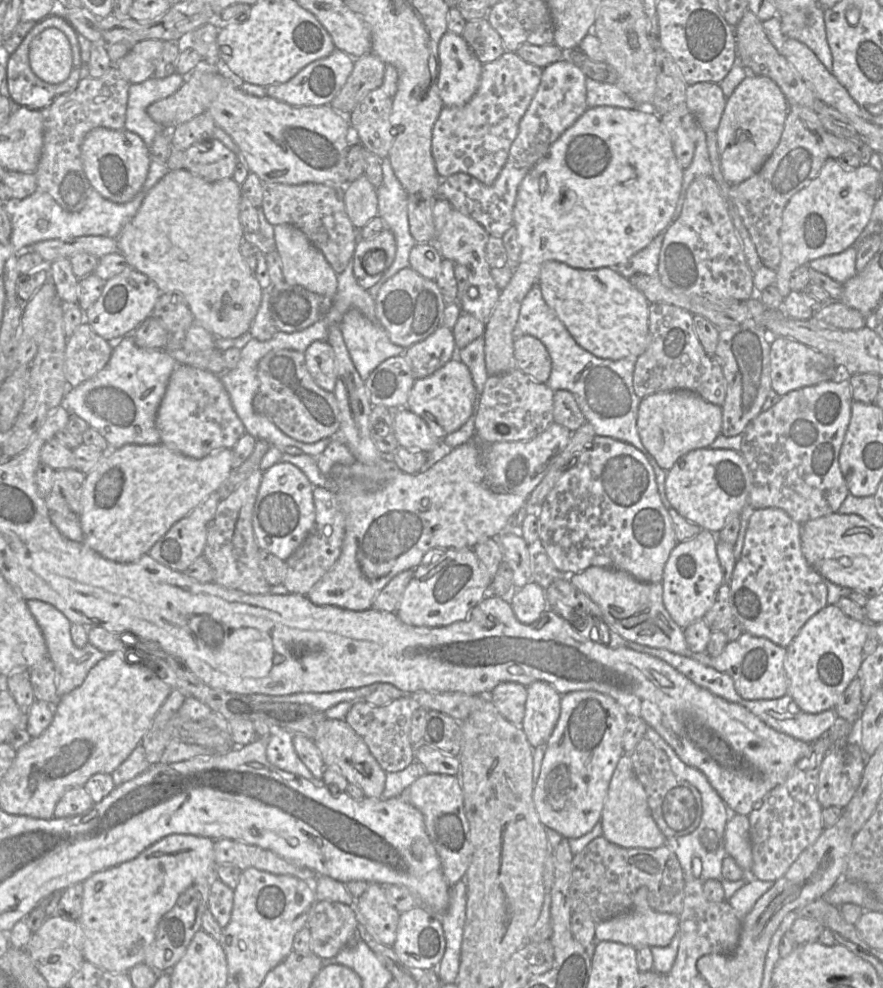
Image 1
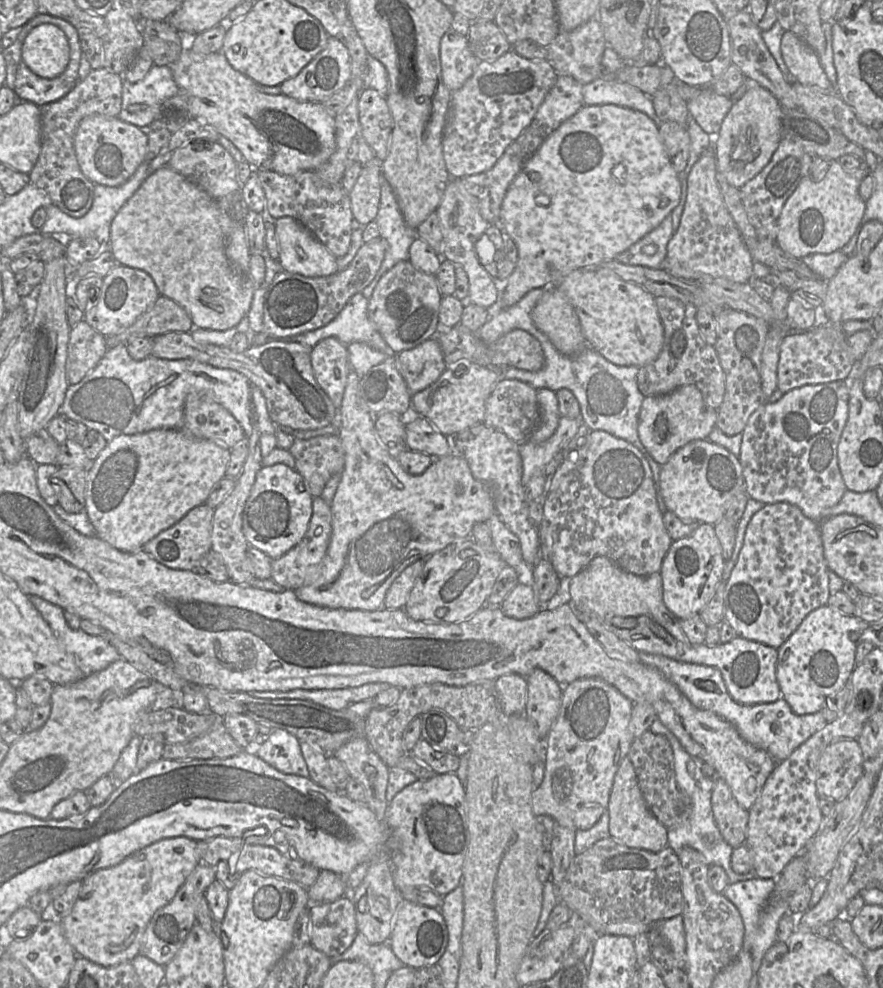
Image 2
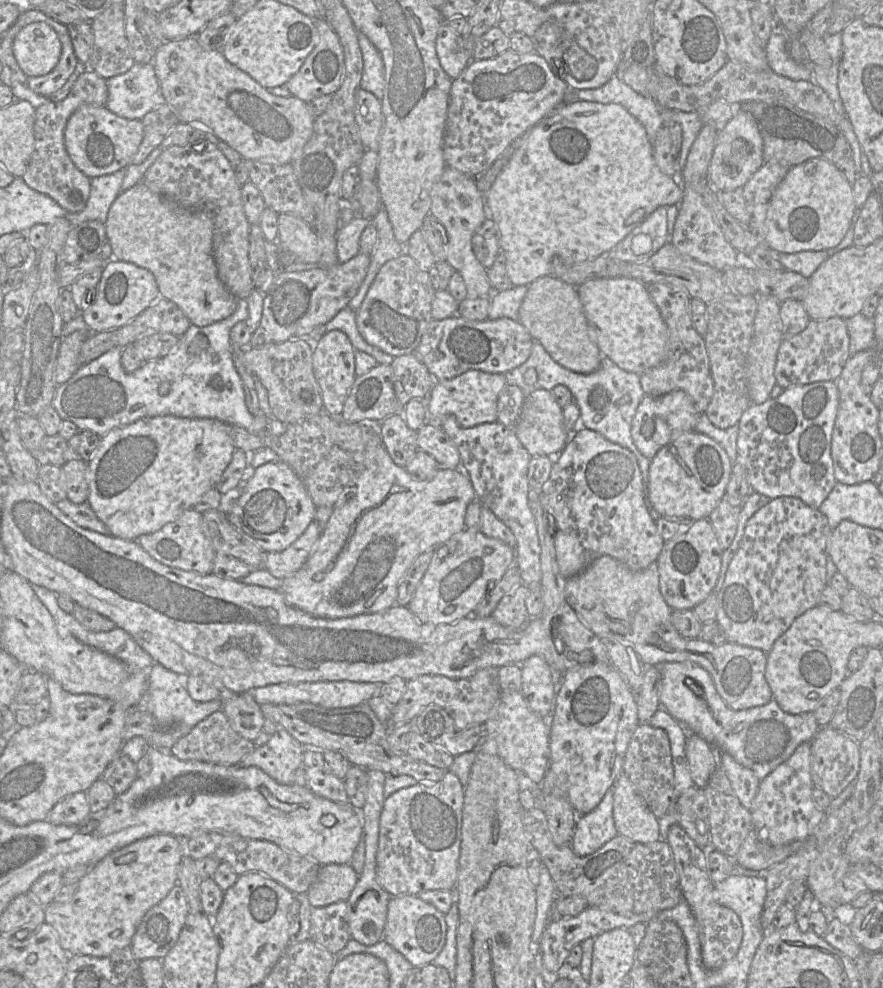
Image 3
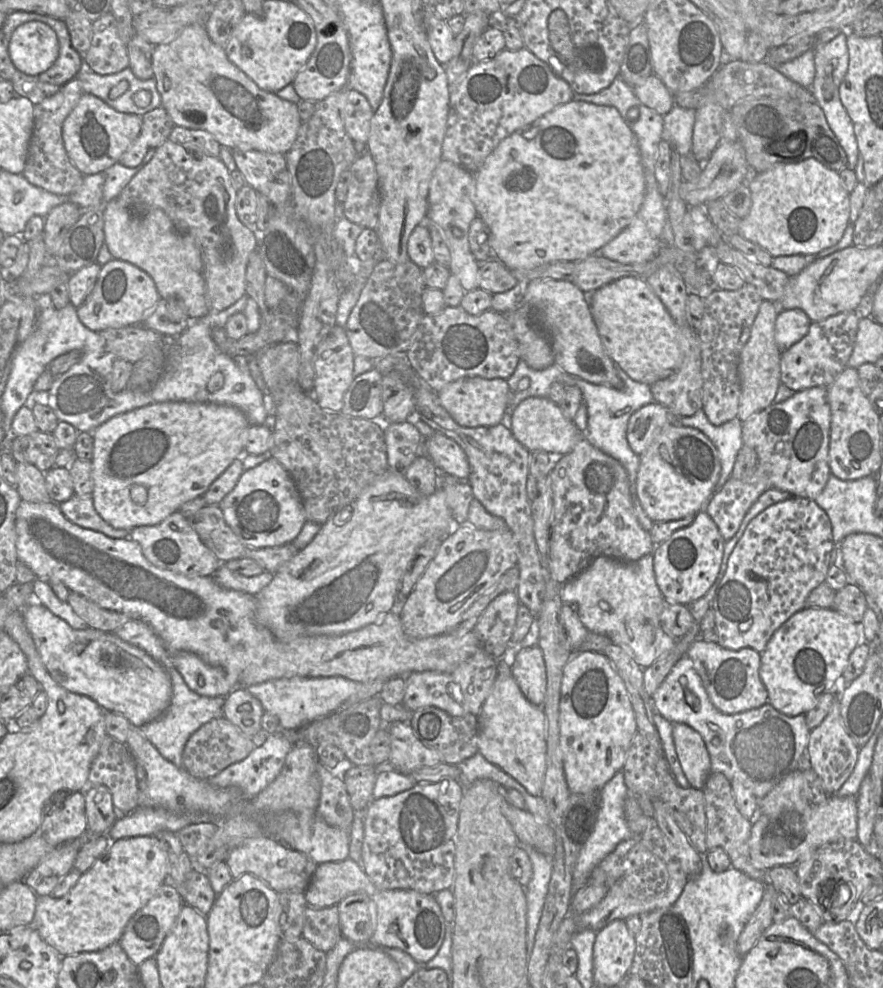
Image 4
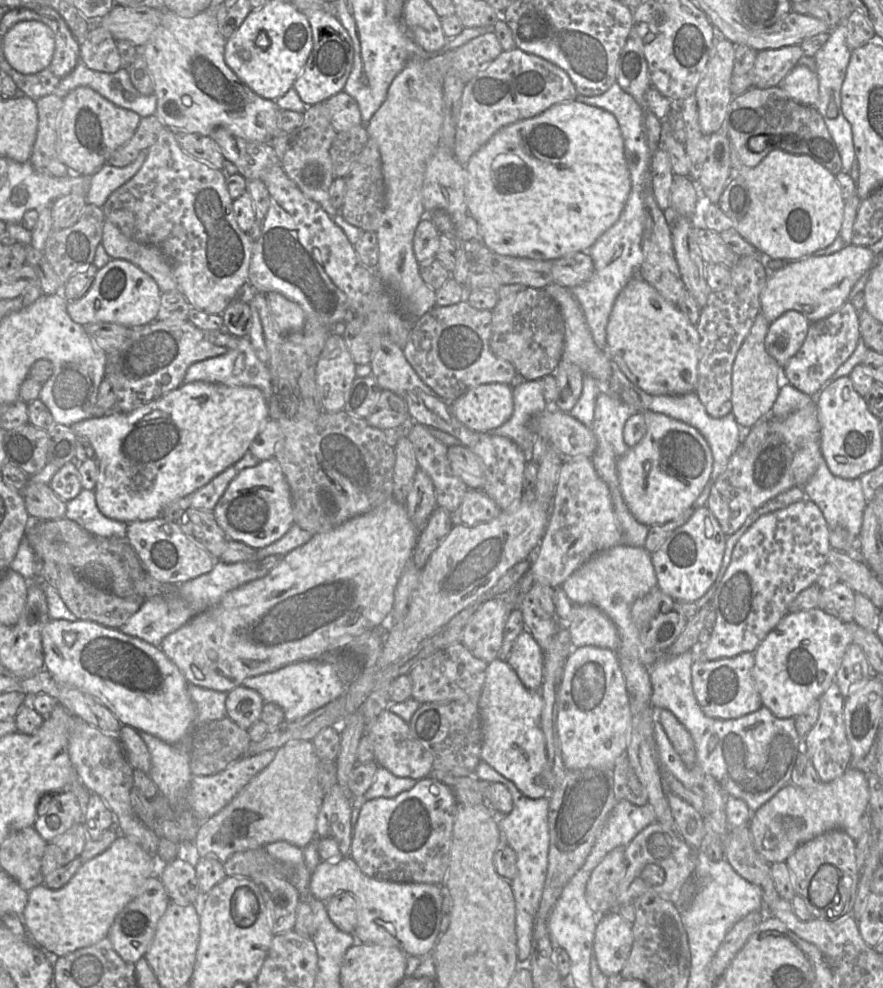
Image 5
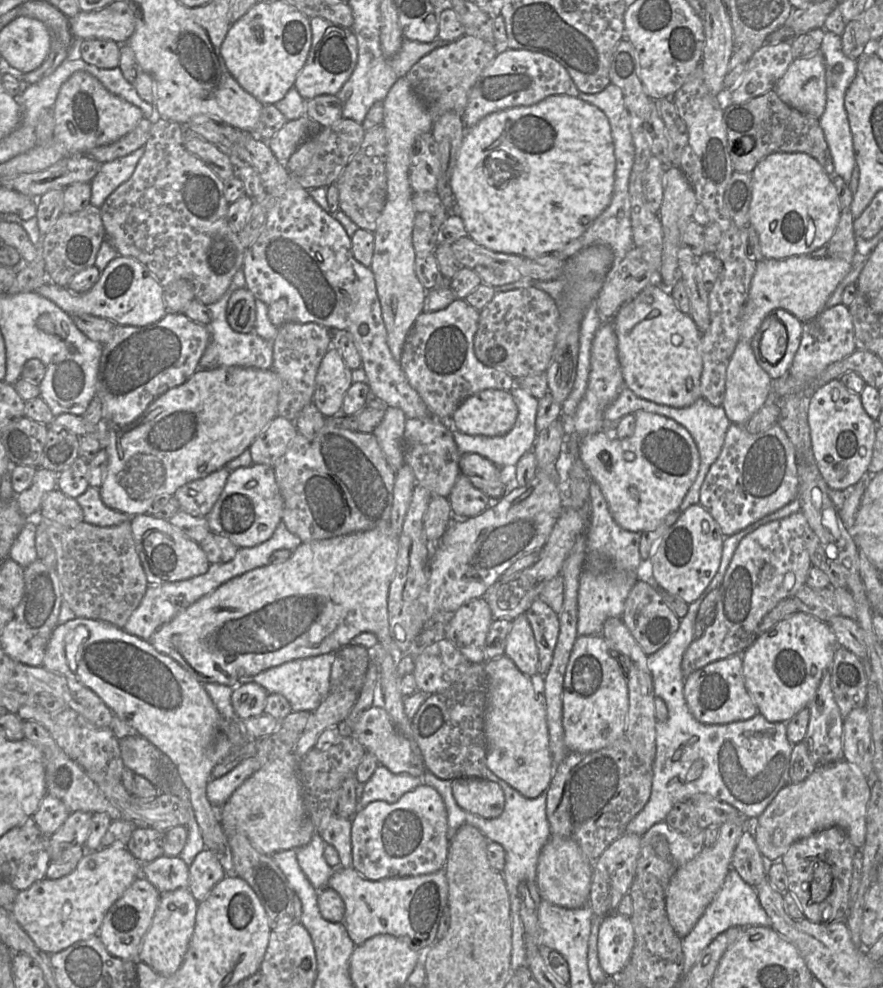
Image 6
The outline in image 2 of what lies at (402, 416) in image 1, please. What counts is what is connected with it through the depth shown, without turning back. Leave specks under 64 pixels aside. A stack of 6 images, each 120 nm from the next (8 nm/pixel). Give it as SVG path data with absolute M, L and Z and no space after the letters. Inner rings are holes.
M418 416L407 422L405 430L407 450L423 452L439 458L450 454L447 437L423 416Z

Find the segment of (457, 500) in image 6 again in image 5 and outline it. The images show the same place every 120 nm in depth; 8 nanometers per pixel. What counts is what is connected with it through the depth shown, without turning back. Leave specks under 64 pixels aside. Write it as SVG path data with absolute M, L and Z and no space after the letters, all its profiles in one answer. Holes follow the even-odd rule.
M468 488L457 513L452 514L453 524L474 526L492 520L500 512L497 504L484 491Z

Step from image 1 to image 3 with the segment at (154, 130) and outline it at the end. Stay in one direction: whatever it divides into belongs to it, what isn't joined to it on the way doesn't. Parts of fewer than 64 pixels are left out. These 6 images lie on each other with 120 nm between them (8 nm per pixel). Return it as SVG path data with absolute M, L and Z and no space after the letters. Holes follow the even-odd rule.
M153 62L135 63L127 72L106 79L106 108L129 120L142 120L151 110L166 103Z

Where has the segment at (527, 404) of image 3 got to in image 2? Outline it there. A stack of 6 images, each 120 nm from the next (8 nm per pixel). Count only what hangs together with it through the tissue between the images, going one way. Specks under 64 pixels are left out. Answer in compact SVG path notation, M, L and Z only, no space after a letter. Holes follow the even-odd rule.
M547 388L537 389L537 401L540 418L537 427L527 441L542 443L548 440L556 431L560 413L556 392Z

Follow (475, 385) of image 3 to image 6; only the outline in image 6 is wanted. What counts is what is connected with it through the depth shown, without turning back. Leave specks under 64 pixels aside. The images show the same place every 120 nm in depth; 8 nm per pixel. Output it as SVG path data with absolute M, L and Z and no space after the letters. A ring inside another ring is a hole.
M486 389L466 398L450 423L468 435L502 436L513 428L517 415L511 391Z

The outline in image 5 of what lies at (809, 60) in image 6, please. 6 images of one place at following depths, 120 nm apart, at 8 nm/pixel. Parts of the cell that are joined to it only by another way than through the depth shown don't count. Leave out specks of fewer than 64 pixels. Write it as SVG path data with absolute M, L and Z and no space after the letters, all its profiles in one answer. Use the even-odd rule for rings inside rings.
M795 65L777 86L801 104L815 106L819 98L817 73L806 65Z

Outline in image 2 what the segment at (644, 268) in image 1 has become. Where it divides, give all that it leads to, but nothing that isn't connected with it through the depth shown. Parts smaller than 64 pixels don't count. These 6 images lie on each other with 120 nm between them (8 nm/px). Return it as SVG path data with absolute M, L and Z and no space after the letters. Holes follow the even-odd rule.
M669 214L651 232L616 256L616 260L626 265L644 266L658 269L663 266L667 255L667 244L672 237L672 219Z

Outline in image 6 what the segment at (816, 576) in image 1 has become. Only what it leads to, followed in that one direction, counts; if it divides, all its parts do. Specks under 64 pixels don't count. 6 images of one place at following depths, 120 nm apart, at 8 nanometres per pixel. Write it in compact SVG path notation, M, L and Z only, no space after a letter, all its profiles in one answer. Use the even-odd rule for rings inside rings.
M801 510L785 518L763 524L742 538L718 587L719 595L715 605L714 621L706 627L700 638L692 641L683 655L681 669L684 681L692 672L714 661L732 655L742 655L757 638L758 626L763 617L781 600L794 596L803 585L806 585L807 573L812 566L810 556L817 547L818 541L819 538Z

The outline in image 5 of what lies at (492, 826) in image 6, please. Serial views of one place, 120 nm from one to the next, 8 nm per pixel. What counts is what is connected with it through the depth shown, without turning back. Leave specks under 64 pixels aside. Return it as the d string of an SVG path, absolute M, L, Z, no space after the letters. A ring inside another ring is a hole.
M484 761L478 763L473 774L482 781L503 784L512 797L512 810L505 816L497 816L497 824L502 833L504 843L511 847L517 856L518 873L510 884L515 900L517 957L519 964L525 965L530 954L532 929L540 906L548 870L550 843L548 825L549 800L548 797L538 799L526 797L513 782L504 778Z

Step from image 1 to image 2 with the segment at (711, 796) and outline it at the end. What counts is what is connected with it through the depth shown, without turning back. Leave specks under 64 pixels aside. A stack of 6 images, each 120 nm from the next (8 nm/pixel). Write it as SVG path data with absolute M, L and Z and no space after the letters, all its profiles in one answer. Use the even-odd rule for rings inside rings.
M658 718L653 721L649 729L654 734L663 735L669 741L675 761L674 771L676 784L681 792L690 799L690 814L687 819L678 826L672 826L667 829L667 845L676 853L685 846L689 846L699 851L704 856L708 866L719 865L725 870L730 884L756 878L757 875L754 871L746 874L737 874L731 867L731 854L733 848L723 839L715 823L711 806L714 779L704 775L702 768L703 762L699 759L693 759L692 756L690 756L682 747L678 738L667 727L665 727ZM690 760L695 761L694 774L687 772L687 764Z

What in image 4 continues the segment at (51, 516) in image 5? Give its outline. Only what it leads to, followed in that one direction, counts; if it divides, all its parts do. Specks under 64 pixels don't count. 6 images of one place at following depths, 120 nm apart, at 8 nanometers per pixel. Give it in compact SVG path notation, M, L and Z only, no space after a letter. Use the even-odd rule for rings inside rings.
M16 463L16 490L22 501L47 503L52 501L42 471L29 463Z

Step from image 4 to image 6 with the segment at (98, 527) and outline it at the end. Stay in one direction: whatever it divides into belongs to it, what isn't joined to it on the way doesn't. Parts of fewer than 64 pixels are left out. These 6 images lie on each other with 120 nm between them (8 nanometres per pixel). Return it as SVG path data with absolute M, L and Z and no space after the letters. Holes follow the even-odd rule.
M89 486L75 500L83 511L83 522L85 523L99 527L111 527L129 521L130 516L110 509L102 502L99 488Z

